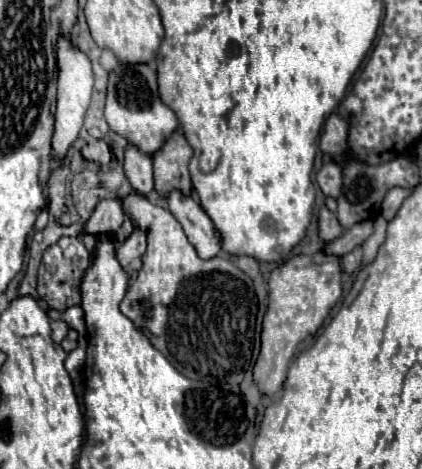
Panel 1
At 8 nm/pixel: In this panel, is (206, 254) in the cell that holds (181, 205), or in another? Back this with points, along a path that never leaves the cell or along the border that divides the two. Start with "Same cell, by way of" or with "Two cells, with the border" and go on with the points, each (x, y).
Same cell, by way of (187, 227), (206, 251)

